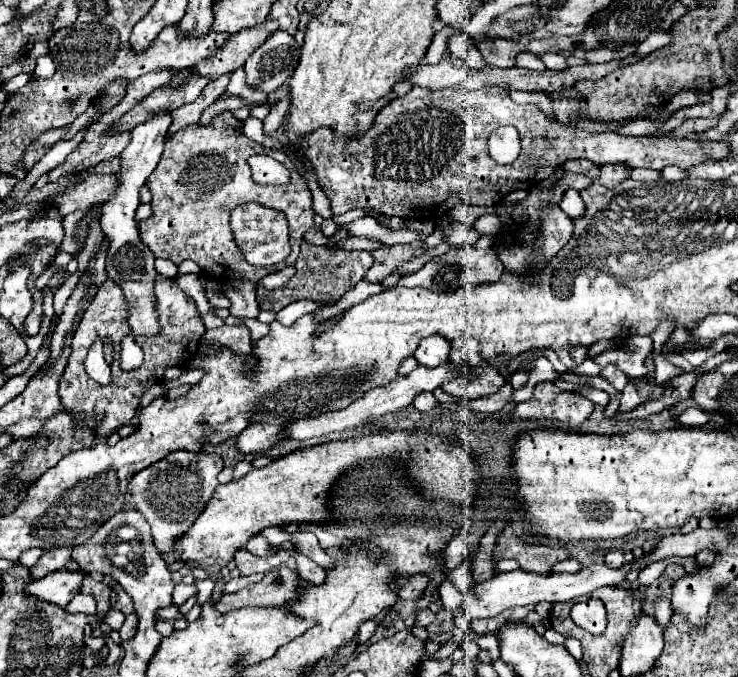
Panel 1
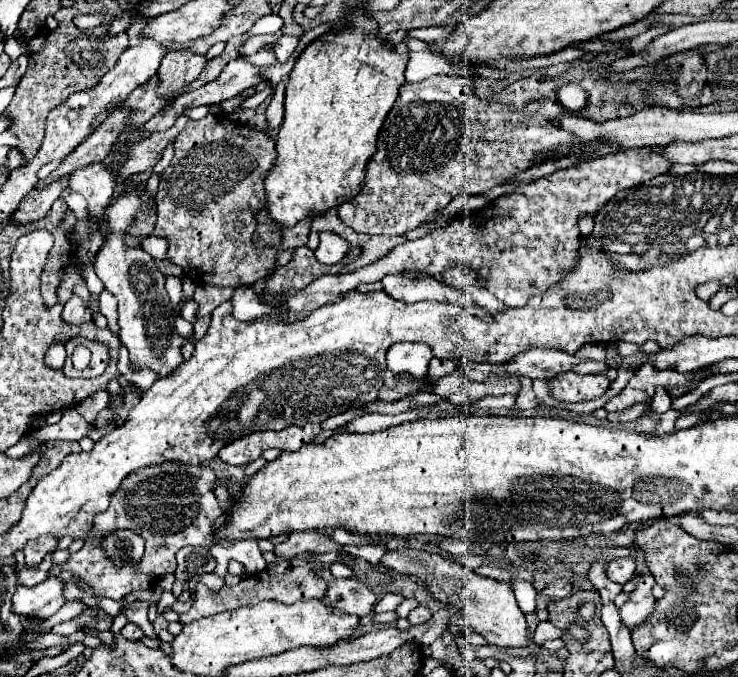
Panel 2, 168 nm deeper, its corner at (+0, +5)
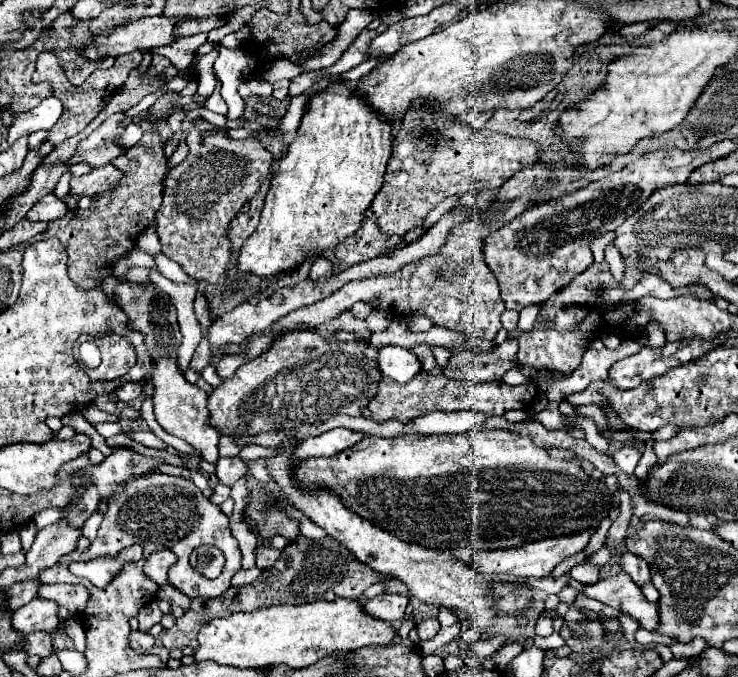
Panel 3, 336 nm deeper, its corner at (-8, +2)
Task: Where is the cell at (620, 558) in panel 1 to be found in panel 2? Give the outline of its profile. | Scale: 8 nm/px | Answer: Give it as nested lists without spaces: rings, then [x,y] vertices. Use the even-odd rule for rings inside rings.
[[[630,557],[610,561],[608,569],[606,569],[608,579],[618,583],[618,585],[626,585],[634,577],[634,573],[636,573],[636,565],[634,565],[634,561]]]

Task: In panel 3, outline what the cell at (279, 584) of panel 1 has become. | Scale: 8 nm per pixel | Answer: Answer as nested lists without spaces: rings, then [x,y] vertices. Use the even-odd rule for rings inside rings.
[[[302,536],[296,544],[288,544],[282,550],[280,560],[272,568],[262,570],[256,582],[242,588],[228,588],[228,592],[224,592],[224,596],[218,596],[216,600],[192,600],[190,610],[162,634],[162,644],[166,648],[196,648],[196,632],[212,618],[228,616],[234,612],[254,612],[262,606],[274,604],[306,604],[316,600],[358,598],[370,584],[376,584],[382,578],[386,576],[354,560],[354,556],[336,540],[328,536],[324,540],[310,540]]]

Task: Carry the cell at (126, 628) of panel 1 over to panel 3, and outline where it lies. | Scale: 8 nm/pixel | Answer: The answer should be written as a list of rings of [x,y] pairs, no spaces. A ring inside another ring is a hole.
[[[132,632],[130,634],[132,648],[138,648],[138,652],[148,652],[154,646],[154,636],[150,632]]]

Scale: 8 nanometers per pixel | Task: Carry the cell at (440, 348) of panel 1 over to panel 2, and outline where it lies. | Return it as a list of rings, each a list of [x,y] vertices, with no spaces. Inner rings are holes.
[[[396,343],[386,353],[386,365],[394,375],[410,373],[418,379],[424,379],[428,375],[430,359],[432,349],[424,343]]]

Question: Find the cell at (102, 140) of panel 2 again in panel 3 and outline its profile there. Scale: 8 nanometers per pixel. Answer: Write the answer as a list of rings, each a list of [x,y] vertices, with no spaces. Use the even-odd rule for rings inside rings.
[[[50,192],[50,194],[42,196],[42,198],[32,206],[32,210],[28,212],[28,218],[30,218],[30,220],[46,220],[46,222],[50,222],[50,220],[56,220],[58,216],[64,216],[66,210],[68,210],[68,208],[66,208],[66,202],[60,200],[54,192]]]

